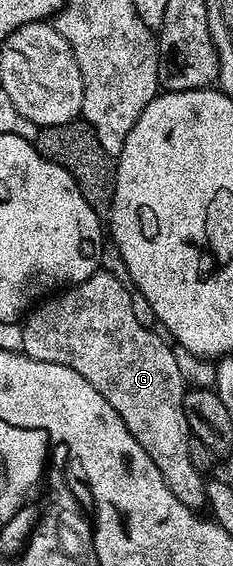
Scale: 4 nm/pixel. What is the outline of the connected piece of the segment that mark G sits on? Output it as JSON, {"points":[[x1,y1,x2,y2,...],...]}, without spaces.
{"points":[[99,269,82,283,73,284,43,298,21,324,24,333,22,351,36,361,68,365,68,369,76,369,76,373,80,373,80,377,84,377,84,381,88,381,88,385,92,385,92,389,96,389,96,393,100,393,100,397,104,397,104,401,108,401,108,405,112,405,112,409,120,413,128,433,136,437,148,457,152,457,156,469,160,469,164,485,168,485,168,489,172,489,172,493,176,493,176,497,184,505,195,509,205,508,207,501,204,475,194,468,188,457,188,441,192,436,182,404,188,385,180,377,174,347,157,330,136,321,136,316,132,313,130,292,131,288,127,284,116,281,116,277]]}

